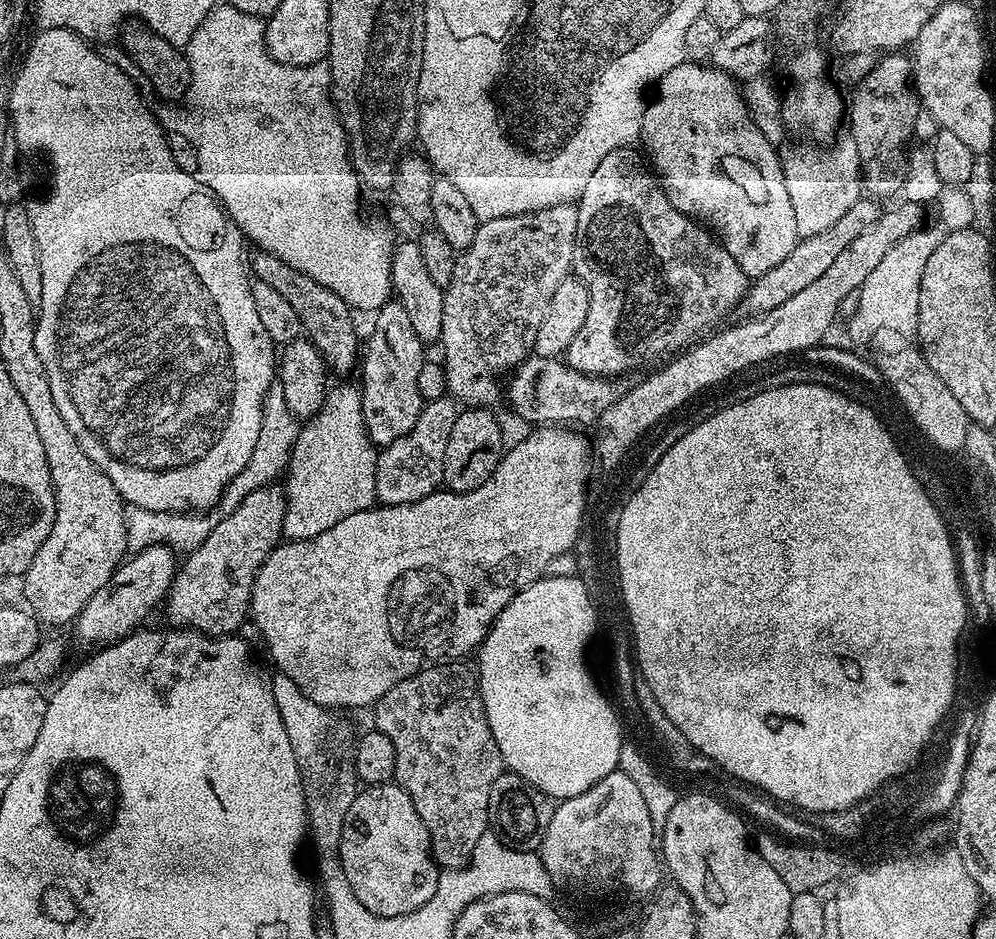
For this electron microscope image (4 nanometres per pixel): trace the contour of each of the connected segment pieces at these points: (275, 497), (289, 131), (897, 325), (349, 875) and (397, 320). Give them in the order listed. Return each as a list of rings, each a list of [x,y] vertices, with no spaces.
[[[265,486],[248,494],[238,510],[234,510],[229,516],[220,516],[210,538],[206,538],[206,542],[202,542],[202,546],[198,546],[193,552],[187,553],[179,565],[166,597],[167,623],[173,628],[192,628],[207,636],[230,636],[239,633],[244,620],[246,624],[250,616],[254,578],[284,536],[285,514],[283,487]]]
[[[226,2],[217,3],[212,13],[198,26],[198,30],[194,30],[194,34],[186,46],[186,55],[188,57],[188,65],[190,66],[190,86],[188,87],[188,93],[184,96],[179,106],[164,106],[164,109],[159,109],[158,119],[160,123],[164,125],[168,132],[186,134],[186,138],[190,138],[194,150],[198,150],[199,179],[204,181],[205,186],[212,191],[212,195],[224,205],[224,210],[227,212],[229,220],[233,220],[238,226],[238,230],[244,235],[245,241],[252,243],[253,240],[253,242],[256,243],[255,247],[259,249],[259,251],[274,254],[274,258],[282,258],[282,262],[286,262],[286,266],[294,266],[294,270],[306,274],[306,278],[314,278],[314,282],[319,282],[320,280],[392,280],[392,275],[390,274],[392,249],[394,247],[392,232],[384,224],[375,224],[372,220],[363,220],[363,218],[360,217],[360,192],[362,193],[362,185],[360,183],[360,176],[352,165],[352,158],[348,151],[348,136],[344,132],[344,128],[340,125],[340,115],[336,113],[336,105],[332,103],[332,79],[330,78],[330,70],[328,69],[327,63],[321,62],[319,64],[311,64],[310,66],[290,66],[289,64],[278,62],[269,54],[267,46],[264,45],[264,26],[265,21],[259,16],[244,14],[242,10],[238,10]]]
[[[949,188],[943,189],[938,199],[940,206],[940,224],[944,229],[921,227],[911,232],[902,242],[898,242],[874,266],[874,270],[866,278],[863,288],[858,293],[860,299],[860,313],[856,316],[855,327],[864,334],[874,333],[874,330],[893,329],[897,337],[915,337],[918,326],[918,290],[922,286],[922,270],[926,270],[926,262],[930,262],[930,254],[939,246],[946,233],[963,228],[973,227],[972,212],[968,200],[960,196],[960,189],[951,192]]]
[[[395,782],[386,784],[369,784],[359,789],[356,797],[351,797],[347,805],[345,822],[340,839],[339,871],[350,882],[354,894],[358,894],[358,902],[366,906],[376,916],[401,916],[418,910],[438,886],[441,869],[432,856],[432,843],[428,837],[422,818],[418,818],[418,810],[414,810],[414,802],[410,802],[410,794]]]
[[[392,298],[374,313],[376,321],[372,333],[366,336],[366,347],[362,352],[364,381],[358,387],[362,394],[362,414],[368,436],[373,444],[392,444],[404,434],[410,434],[418,414],[426,403],[418,394],[418,373],[426,359],[426,345],[414,334],[410,314],[402,310],[399,300]]]

